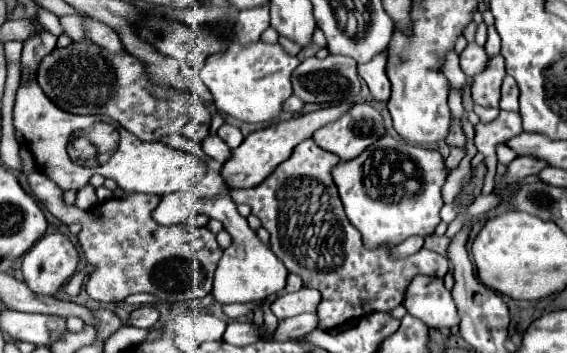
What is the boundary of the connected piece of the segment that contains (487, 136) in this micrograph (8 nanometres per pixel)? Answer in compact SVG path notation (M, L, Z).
M500 111L498 119L494 119L492 123L478 123L474 129L476 129L476 139L474 139L476 147L484 155L484 163L487 165L487 174L481 188L481 193L486 195L492 193L495 183L496 147L500 143L506 143L508 139L520 135L522 119L520 119L518 111L512 111L512 113L510 111Z

